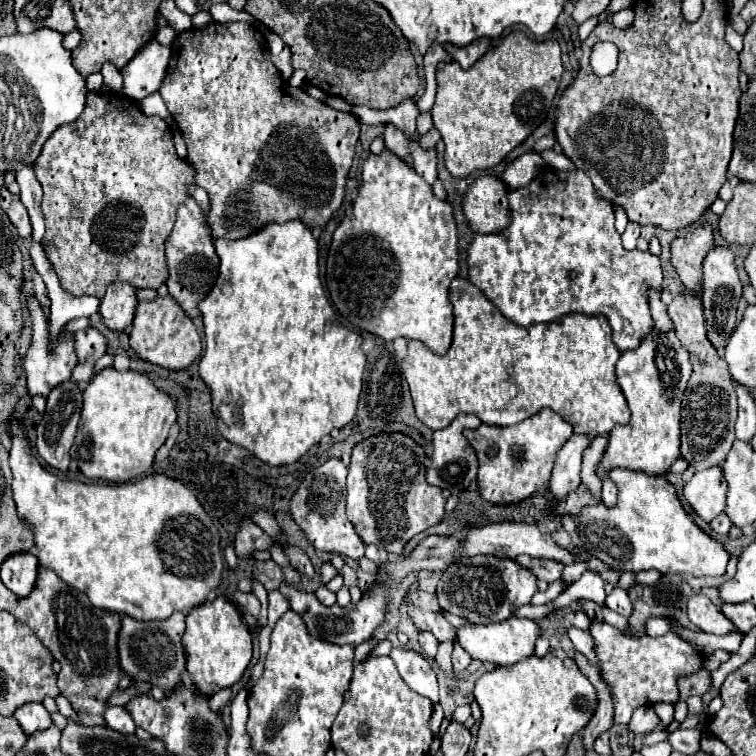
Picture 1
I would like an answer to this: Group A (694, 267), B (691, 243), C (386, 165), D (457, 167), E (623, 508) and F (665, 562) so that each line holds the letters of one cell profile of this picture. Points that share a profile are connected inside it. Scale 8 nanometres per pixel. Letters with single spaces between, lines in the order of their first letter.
A B
C
D
E F

